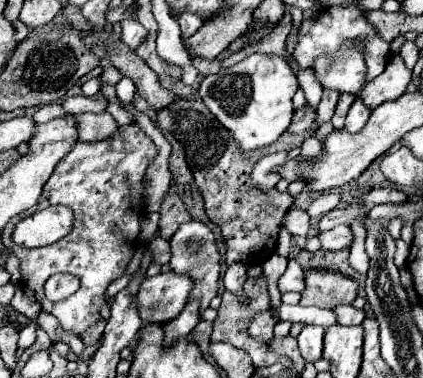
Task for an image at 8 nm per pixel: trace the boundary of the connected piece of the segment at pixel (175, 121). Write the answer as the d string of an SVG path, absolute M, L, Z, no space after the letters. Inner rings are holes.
M176 99L166 109L158 111L158 123L162 129L170 129L170 133L186 147L186 161L188 167L194 173L194 181L204 195L206 201L206 213L208 217L220 225L224 241L226 241L226 263L248 263L250 257L256 257L267 241L270 239L270 253L272 247L276 247L278 231L282 225L282 219L286 211L292 207L294 197L284 191L272 189L270 193L258 193L254 185L250 185L250 173L254 169L254 163L262 159L268 153L276 151L292 151L296 147L302 147L304 139L310 137L316 131L316 109L310 105L304 105L294 111L290 127L279 137L274 145L266 145L262 149L256 149L254 153L242 153L238 151L238 145L234 145L234 139L222 125L216 121L216 117L206 109L206 105L196 101L184 101ZM230 211L230 221L228 221Z

